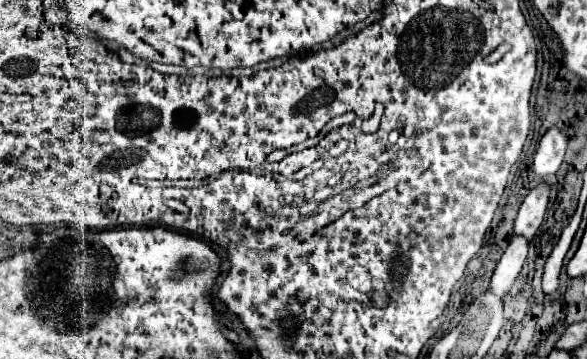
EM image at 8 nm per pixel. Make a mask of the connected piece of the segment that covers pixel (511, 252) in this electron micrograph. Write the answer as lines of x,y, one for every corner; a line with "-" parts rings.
514,235
490,281
490,289
496,295
504,297
510,291
514,279
518,277
524,261
526,261
526,255
528,255
528,239
522,235

